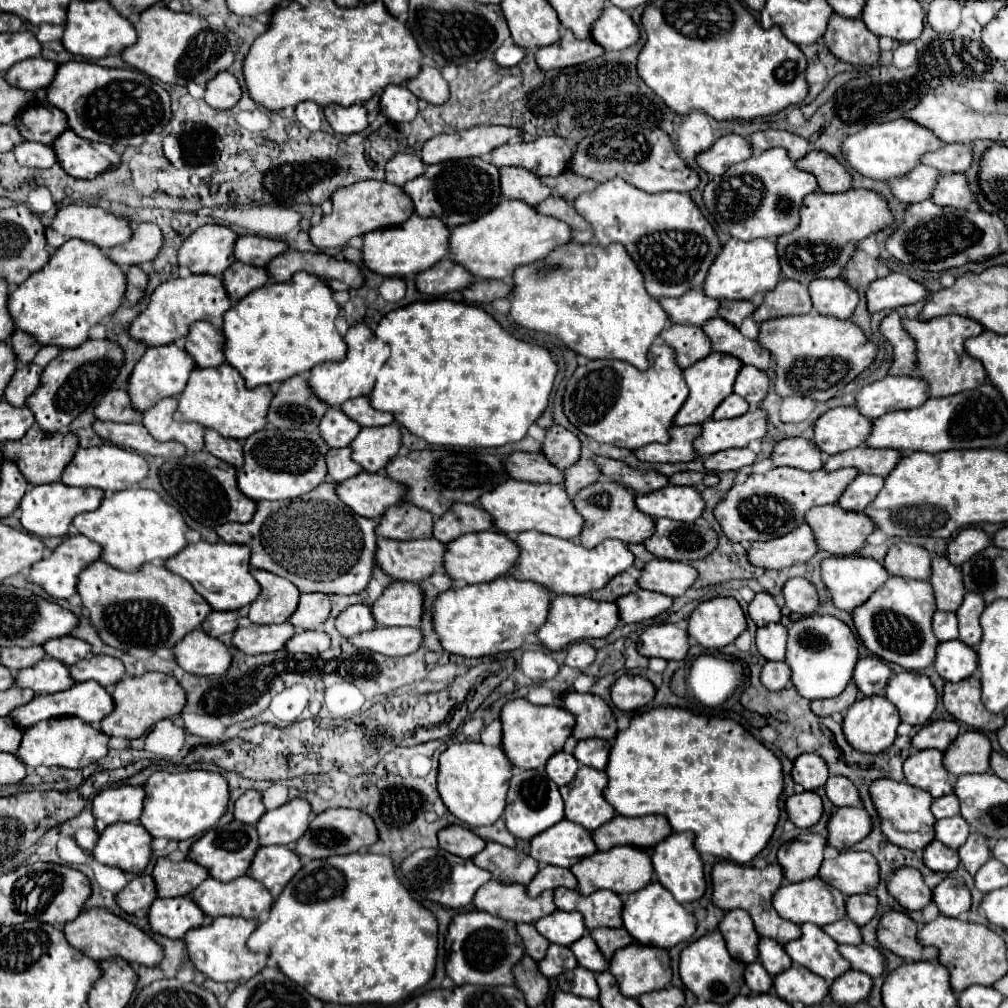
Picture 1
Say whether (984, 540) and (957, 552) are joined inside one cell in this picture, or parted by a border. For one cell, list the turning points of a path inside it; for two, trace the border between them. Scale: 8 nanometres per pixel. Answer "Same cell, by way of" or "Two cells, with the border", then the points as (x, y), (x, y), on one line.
Same cell, by way of (970, 550)

